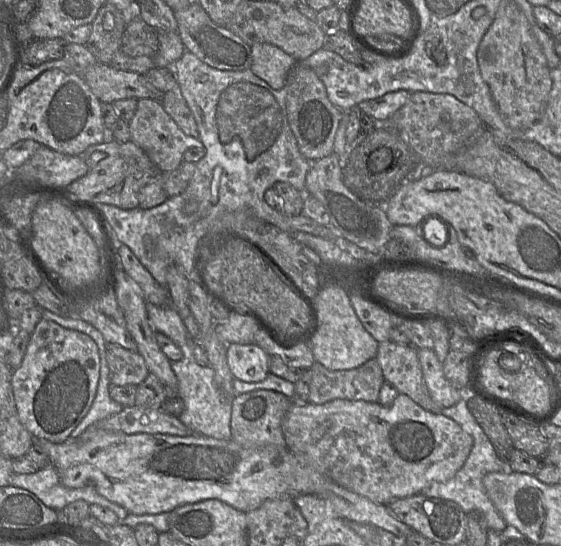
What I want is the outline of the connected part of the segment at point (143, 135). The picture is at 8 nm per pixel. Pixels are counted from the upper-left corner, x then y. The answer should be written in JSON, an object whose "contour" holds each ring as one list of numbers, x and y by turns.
{"contour":[[138,99,137,109,129,121,130,141,145,151,157,172,176,170,183,162,183,155,191,147,204,147,198,138,188,136,164,110,160,101]]}

